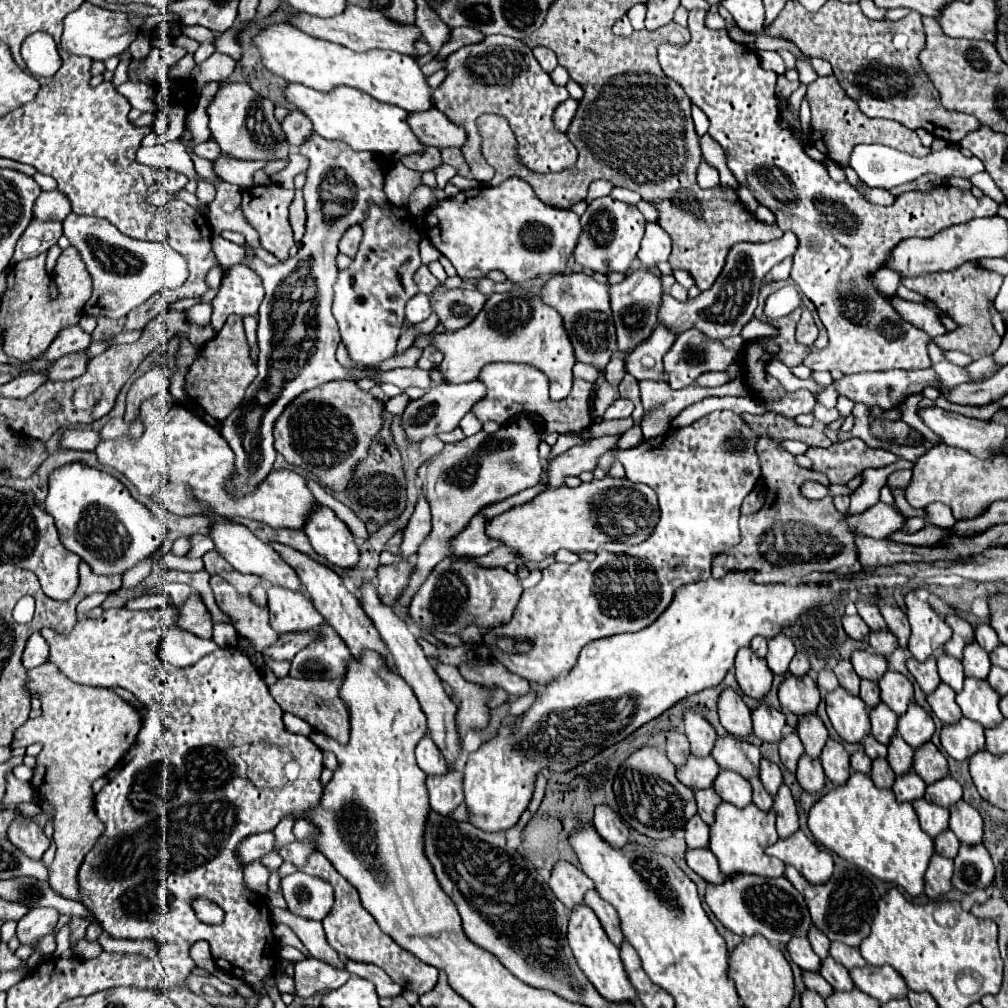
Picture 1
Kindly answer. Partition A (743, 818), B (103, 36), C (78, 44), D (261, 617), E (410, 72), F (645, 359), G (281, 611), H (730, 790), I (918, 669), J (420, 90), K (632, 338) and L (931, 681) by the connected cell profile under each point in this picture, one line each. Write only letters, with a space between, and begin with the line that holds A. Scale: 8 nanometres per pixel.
A
B C
D
E J
F
G
H
I L
K

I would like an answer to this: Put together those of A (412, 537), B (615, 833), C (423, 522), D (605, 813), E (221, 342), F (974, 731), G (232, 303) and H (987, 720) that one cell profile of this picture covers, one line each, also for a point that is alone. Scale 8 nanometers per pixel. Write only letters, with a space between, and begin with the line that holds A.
A C
B D
E
F
G
H

